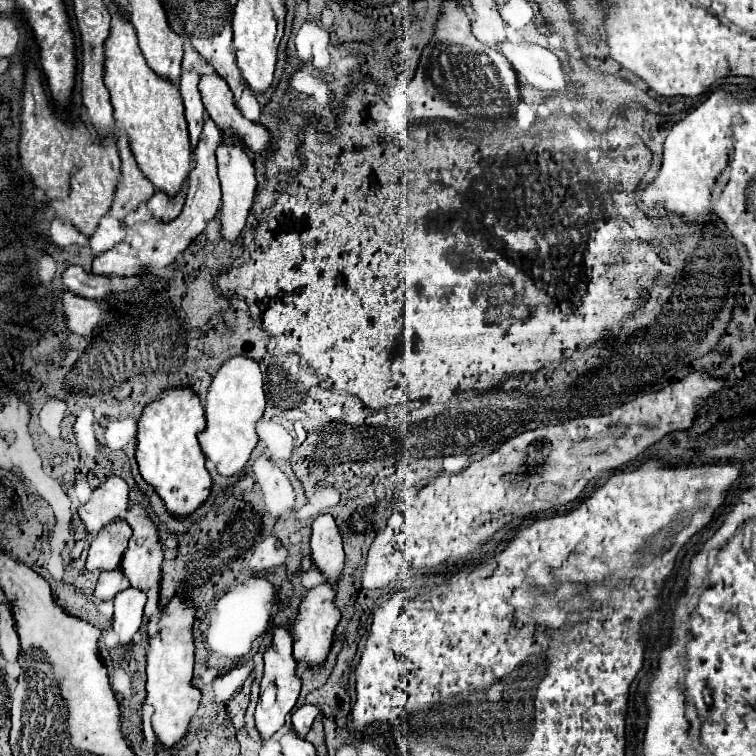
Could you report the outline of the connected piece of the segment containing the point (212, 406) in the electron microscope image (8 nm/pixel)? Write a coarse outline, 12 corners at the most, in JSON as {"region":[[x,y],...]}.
{"region":[[228,359],[206,395],[198,441],[224,477],[242,475],[266,409],[262,373]]}

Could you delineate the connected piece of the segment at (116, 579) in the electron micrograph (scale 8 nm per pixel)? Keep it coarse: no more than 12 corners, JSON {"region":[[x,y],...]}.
{"region":[[120,569],[102,573],[96,601],[112,601],[130,583]]}

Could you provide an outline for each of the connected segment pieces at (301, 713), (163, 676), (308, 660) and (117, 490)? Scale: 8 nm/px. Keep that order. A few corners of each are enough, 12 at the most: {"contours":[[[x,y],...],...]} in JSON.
{"contours":[[[302,705],[292,715],[298,737],[306,737],[314,719],[316,705]],[[174,597],[148,645],[146,705],[162,749],[200,707],[194,609]],[[318,585],[294,621],[294,659],[320,669],[340,611]],[[106,479],[78,515],[90,537],[126,515],[128,485]]]}

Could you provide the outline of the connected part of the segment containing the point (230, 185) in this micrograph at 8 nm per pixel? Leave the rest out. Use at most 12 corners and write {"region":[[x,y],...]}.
{"region":[[222,141],[222,239],[236,243],[258,185],[252,161]]}

